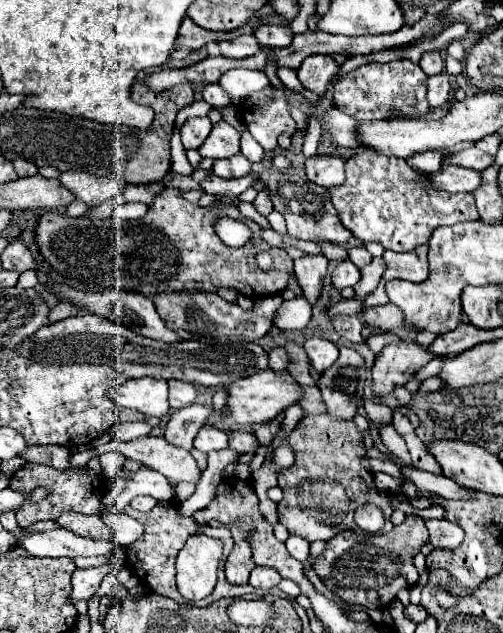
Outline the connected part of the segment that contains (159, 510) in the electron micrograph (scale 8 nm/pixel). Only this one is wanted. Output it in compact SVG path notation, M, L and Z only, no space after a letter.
M159 500L153 510L141 514L137 520L145 526L145 534L143 534L143 538L139 542L133 542L131 546L127 546L127 564L139 576L143 586L147 586L151 592L157 592L157 594L167 596L167 598L177 600L177 602L185 602L185 600L179 596L177 586L175 586L175 558L177 558L177 552L183 548L185 540L193 532L203 532L207 536L223 540L221 566L225 562L225 552L231 552L231 548L233 548L231 532L225 526L221 526L221 528L201 526L191 516L181 516L179 510L177 510L177 504L173 500Z

